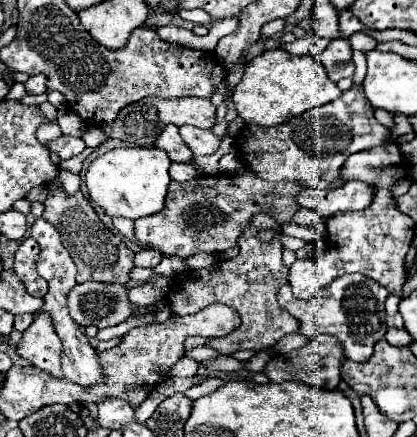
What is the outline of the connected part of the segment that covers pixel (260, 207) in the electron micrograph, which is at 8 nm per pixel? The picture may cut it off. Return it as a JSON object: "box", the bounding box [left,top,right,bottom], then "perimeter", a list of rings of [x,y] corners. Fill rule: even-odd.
{"box":[134,169,304,257],"perimeter":[[[252,169],[234,175],[202,175],[184,183],[172,181],[164,209],[134,221],[134,235],[142,245],[158,249],[162,255],[190,257],[194,253],[222,253],[238,247],[238,239],[258,213],[274,217],[280,227],[290,223],[300,209],[296,197],[304,189],[300,181],[272,183],[260,179]]]}

